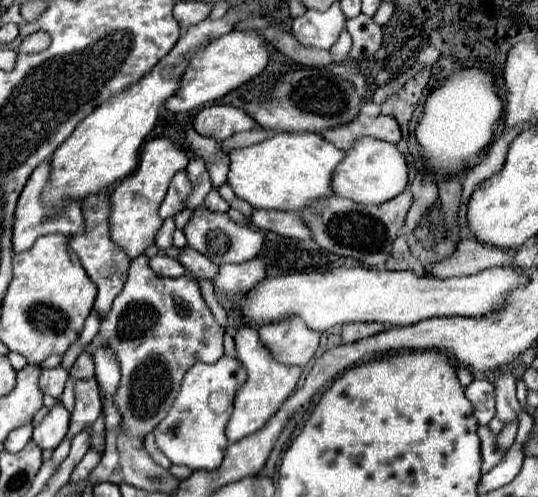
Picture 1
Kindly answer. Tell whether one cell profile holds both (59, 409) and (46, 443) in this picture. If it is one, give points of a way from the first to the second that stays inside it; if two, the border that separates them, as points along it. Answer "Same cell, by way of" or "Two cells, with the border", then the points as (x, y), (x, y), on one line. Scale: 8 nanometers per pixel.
Same cell, by way of (47, 439)

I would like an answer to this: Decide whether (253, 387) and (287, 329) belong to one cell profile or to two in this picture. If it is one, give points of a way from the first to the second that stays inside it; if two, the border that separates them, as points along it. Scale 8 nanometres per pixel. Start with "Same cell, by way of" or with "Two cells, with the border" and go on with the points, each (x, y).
Two cells, with the border (257, 327), (261, 341), (273, 352), (273, 355), (280, 362), (285, 362), (287, 365), (296, 365), (306, 369)

